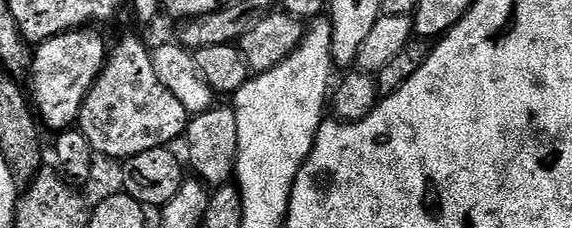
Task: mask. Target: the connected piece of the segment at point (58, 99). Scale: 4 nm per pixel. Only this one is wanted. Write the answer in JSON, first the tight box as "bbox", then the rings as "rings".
{"bbox":[30,28,108,132],"rings":[[[79,28],[69,30],[67,34],[52,36],[37,43],[33,51],[34,63],[30,78],[33,79],[32,106],[47,131],[61,132],[69,130],[82,117],[82,105],[90,95],[94,81],[106,67],[108,42],[98,28]]]}

